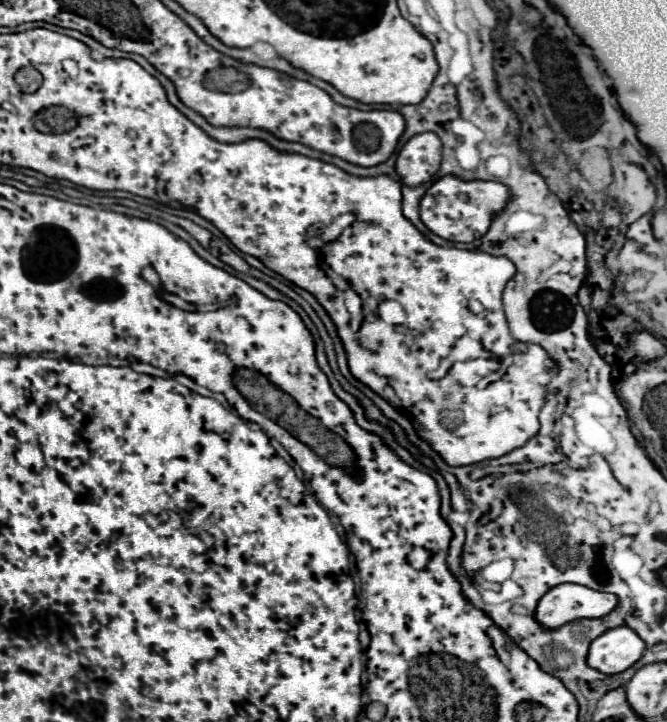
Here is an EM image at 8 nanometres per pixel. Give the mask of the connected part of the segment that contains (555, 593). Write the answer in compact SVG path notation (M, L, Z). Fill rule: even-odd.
M559 584L551 588L535 608L535 620L545 630L561 628L577 618L603 618L615 608L613 594L597 592L579 584Z

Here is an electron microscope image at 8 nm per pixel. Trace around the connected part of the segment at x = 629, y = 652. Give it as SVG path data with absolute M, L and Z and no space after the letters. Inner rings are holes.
M619 626L603 632L591 642L587 664L603 674L619 674L633 666L643 650L643 640L627 626Z

